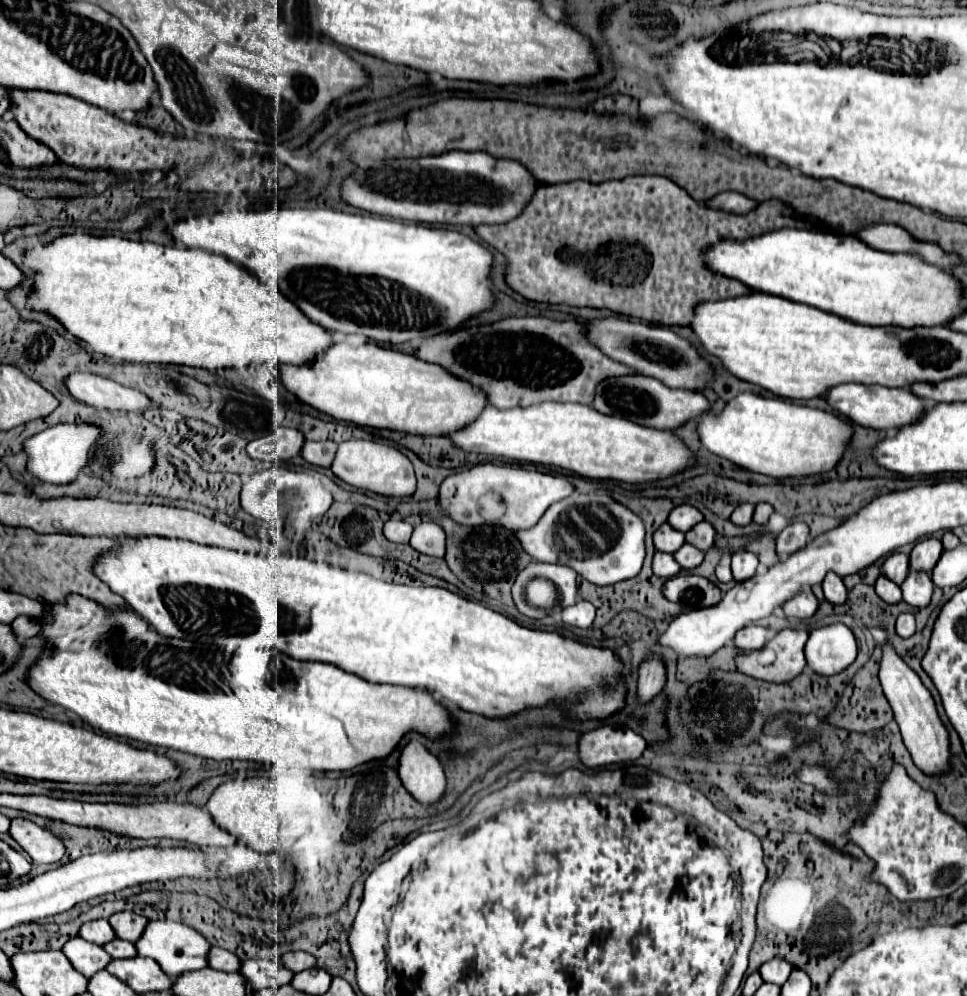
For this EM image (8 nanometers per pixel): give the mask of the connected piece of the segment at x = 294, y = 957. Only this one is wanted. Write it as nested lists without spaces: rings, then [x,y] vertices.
[[[288,952],[282,956],[284,964],[292,970],[292,972],[302,972],[306,968],[314,968],[316,966],[316,958],[308,952]]]

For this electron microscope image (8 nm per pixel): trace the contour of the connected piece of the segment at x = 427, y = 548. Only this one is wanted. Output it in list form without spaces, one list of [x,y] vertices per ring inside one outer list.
[[[434,522],[420,524],[414,528],[410,546],[418,550],[420,554],[442,558],[444,556],[444,530]]]

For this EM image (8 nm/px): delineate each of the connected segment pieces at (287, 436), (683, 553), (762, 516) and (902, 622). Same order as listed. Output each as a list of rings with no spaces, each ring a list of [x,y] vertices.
[[[278,428],[268,436],[268,442],[272,444],[272,450],[266,454],[266,460],[276,464],[298,456],[304,446],[304,436],[294,428]]]
[[[684,544],[680,550],[674,552],[674,560],[676,560],[684,570],[692,570],[692,568],[696,568],[696,566],[702,564],[704,552],[700,552],[698,548],[694,548],[692,544]]]
[[[762,502],[762,504],[756,506],[756,510],[754,510],[754,520],[752,520],[752,522],[758,524],[758,526],[764,526],[764,524],[768,522],[768,518],[770,518],[772,512],[774,512],[774,508],[772,508],[770,504],[764,504],[764,502]]]
[[[900,614],[898,620],[896,620],[896,632],[898,636],[902,638],[910,638],[916,630],[916,624],[914,624],[914,616],[912,614]]]

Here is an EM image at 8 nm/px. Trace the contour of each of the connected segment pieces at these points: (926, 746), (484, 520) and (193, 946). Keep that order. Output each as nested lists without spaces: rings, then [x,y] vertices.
[[[890,644],[884,646],[884,658],[882,658],[882,666],[880,666],[880,682],[884,688],[884,694],[894,710],[894,720],[900,726],[904,744],[914,760],[914,764],[924,770],[924,774],[948,774],[950,770],[950,736],[946,726],[942,724],[938,712],[936,712],[936,704],[932,694],[926,690],[926,686],[920,682],[918,674],[912,672],[912,668],[908,668],[902,658],[894,652],[894,648]]]
[[[478,464],[448,476],[440,484],[438,500],[448,500],[446,514],[462,526],[502,526],[504,530],[532,528],[554,502],[572,496],[576,488],[564,476],[524,470],[510,464]]]
[[[152,920],[148,922],[142,938],[136,942],[138,956],[148,956],[160,964],[160,968],[172,976],[178,978],[184,972],[194,972],[202,970],[208,966],[208,952],[210,952],[210,942],[192,926],[182,924],[182,922],[170,922],[170,920]]]

